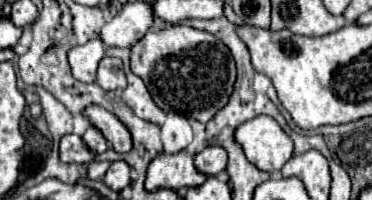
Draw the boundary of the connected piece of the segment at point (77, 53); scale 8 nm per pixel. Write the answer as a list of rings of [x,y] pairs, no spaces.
[[[96,38],[90,40],[82,46],[76,46],[68,52],[68,60],[70,60],[70,68],[76,80],[80,82],[94,82],[96,78],[96,70],[98,70],[98,62],[104,58],[104,44]]]

